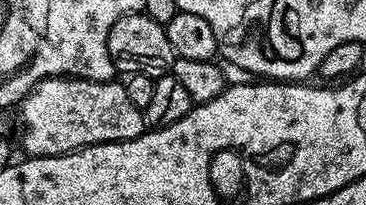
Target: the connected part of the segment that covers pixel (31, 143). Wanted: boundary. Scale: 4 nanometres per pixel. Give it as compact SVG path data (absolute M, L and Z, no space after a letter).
M58 75L52 79L42 79L35 88L18 104L19 123L23 126L23 147L28 156L68 155L82 147L92 147L98 143L120 143L136 139L145 130L145 115L129 101L129 93L122 82L89 81L72 79Z

